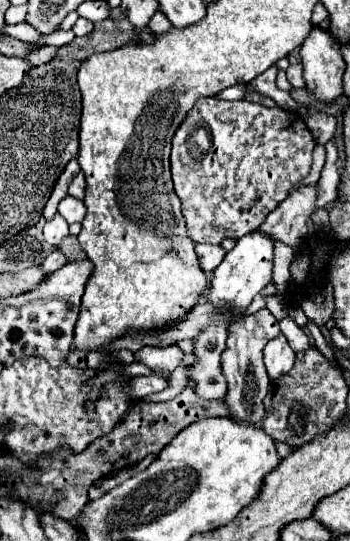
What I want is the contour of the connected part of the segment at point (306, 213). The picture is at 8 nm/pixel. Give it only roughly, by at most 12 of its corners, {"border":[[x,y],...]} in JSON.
{"border":[[316,187],[294,189],[258,227],[298,247],[316,231]]}

